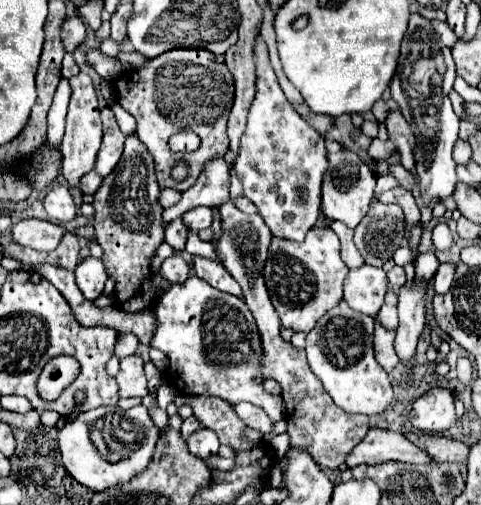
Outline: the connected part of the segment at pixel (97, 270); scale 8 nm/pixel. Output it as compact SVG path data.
M90 256L76 266L76 284L88 300L94 300L102 294L106 280L108 276L106 276L104 264L98 258Z

